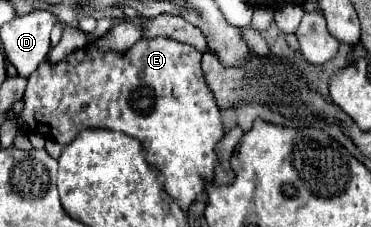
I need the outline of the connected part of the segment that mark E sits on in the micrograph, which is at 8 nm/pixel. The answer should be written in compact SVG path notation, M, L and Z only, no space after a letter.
M164 37L140 39L122 55L86 45L66 55L60 63L44 61L36 73L28 77L22 119L30 131L36 131L46 139L52 137L60 145L68 145L82 129L90 127L120 131L138 139L148 151L148 161L164 173L168 195L176 199L182 211L188 211L198 195L206 191L206 185L214 183L214 165L218 163L216 145L226 135L214 93L204 81L200 59L202 53L192 45Z

